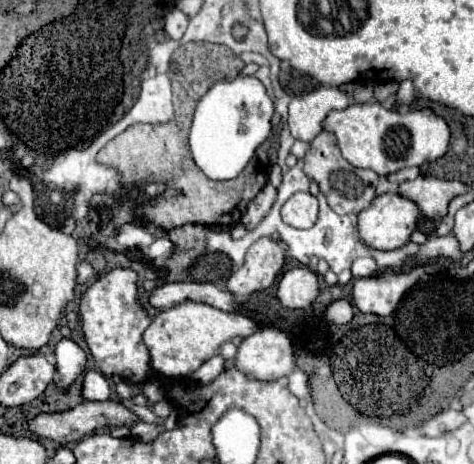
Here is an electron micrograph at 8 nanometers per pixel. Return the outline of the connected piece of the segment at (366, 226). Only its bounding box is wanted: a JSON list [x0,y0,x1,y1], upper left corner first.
[358,193,420,251]

